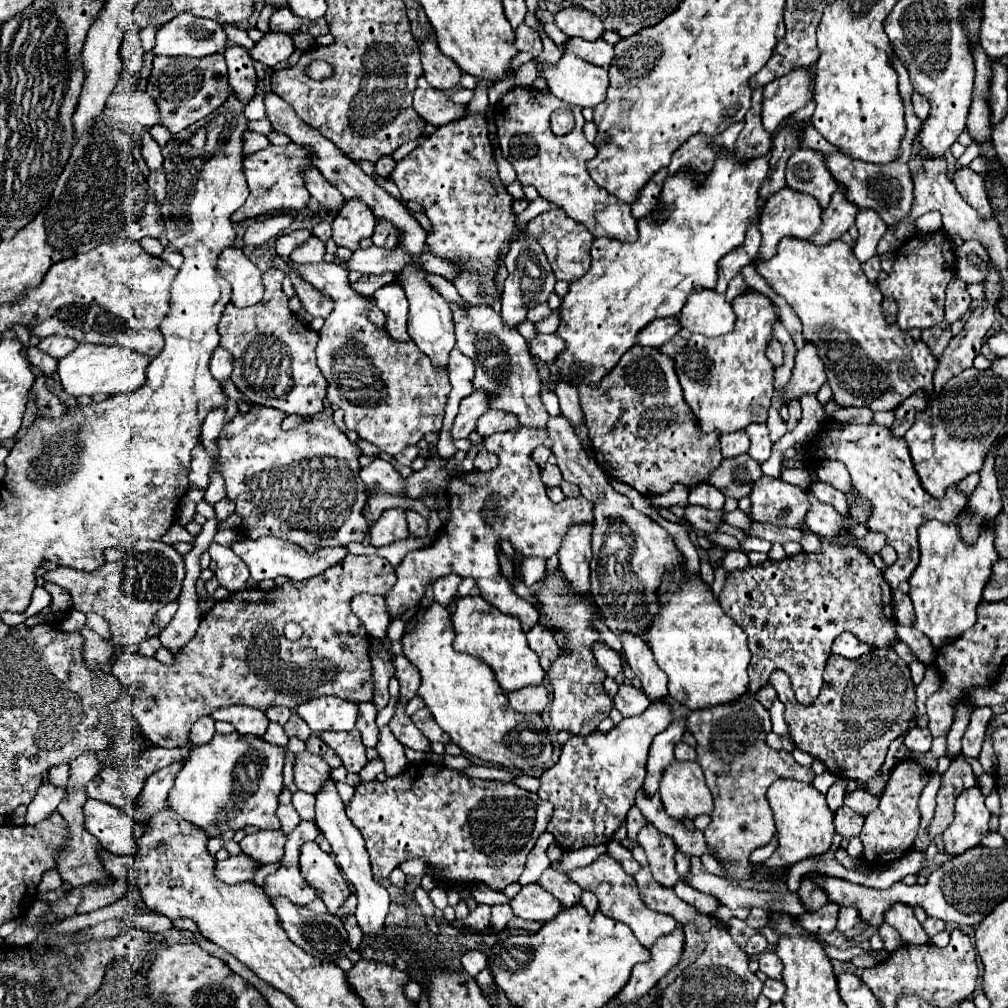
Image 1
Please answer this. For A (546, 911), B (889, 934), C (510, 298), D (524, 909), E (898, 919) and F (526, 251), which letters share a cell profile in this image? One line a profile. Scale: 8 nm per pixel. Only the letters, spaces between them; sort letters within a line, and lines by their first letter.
A D
B
C F
E

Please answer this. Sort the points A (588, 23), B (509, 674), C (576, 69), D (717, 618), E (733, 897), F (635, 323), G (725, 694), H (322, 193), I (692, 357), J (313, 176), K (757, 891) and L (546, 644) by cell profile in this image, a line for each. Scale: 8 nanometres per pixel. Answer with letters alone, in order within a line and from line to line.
A
B
C
D G
E K
F
H J
I
L

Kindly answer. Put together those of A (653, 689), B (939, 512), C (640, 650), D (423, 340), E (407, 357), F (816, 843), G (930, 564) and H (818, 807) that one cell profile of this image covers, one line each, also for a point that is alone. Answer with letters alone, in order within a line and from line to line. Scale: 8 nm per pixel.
A C
B
D
E
F H
G

